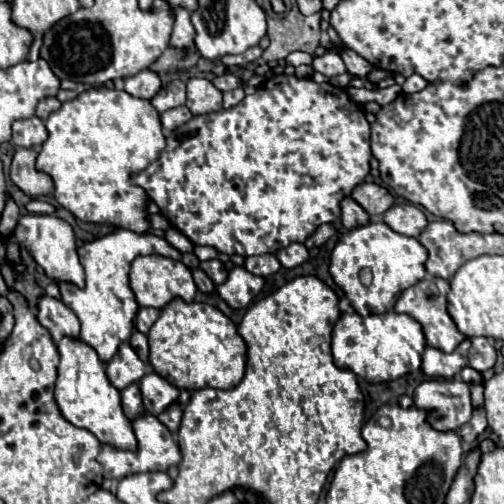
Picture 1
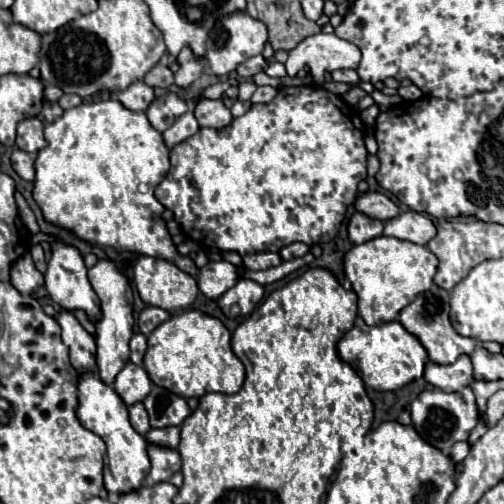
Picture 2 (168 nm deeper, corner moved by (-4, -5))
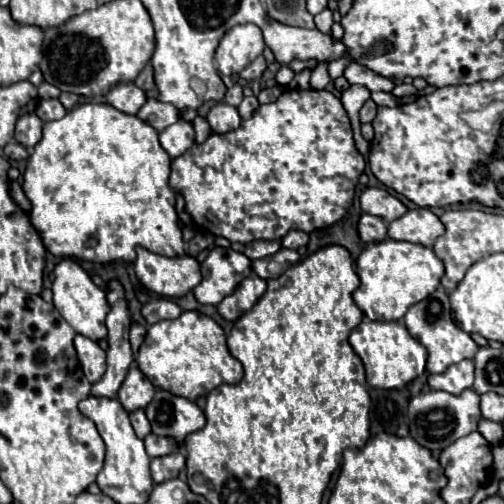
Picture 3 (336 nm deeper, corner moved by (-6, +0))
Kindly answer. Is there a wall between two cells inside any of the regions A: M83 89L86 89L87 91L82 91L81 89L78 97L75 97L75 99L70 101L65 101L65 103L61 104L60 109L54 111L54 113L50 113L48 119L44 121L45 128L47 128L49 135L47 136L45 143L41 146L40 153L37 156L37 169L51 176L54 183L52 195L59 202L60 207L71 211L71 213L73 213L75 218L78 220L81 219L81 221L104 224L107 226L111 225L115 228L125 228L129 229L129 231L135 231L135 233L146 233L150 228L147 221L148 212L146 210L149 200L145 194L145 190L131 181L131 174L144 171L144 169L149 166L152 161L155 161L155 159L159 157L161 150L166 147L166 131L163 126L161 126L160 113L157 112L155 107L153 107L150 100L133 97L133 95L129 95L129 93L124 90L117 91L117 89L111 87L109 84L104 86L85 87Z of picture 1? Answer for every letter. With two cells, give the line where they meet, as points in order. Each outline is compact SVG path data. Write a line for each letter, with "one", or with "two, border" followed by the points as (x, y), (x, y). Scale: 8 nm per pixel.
A: one

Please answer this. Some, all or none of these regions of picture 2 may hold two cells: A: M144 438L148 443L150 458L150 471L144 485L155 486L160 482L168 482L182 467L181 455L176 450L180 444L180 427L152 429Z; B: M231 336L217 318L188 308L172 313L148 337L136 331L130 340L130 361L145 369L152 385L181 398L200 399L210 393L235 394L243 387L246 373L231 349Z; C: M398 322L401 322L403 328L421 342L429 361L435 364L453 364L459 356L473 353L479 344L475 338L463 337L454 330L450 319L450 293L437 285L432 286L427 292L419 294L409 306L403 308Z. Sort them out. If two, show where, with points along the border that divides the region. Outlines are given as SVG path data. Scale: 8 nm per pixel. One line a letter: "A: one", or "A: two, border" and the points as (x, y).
A: two, border (148, 445), (155, 444), (159, 447), (175, 449)
B: two, border (147, 337), (147, 346), (142, 357), (142, 365)
C: one

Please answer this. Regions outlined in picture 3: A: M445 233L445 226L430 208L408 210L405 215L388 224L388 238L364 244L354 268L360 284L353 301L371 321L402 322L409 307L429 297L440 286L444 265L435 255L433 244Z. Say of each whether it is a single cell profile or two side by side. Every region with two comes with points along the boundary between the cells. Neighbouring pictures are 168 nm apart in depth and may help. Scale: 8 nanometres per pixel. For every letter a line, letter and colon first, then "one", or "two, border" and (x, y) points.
A: two, border (388, 238), (417, 242), (432, 248)

